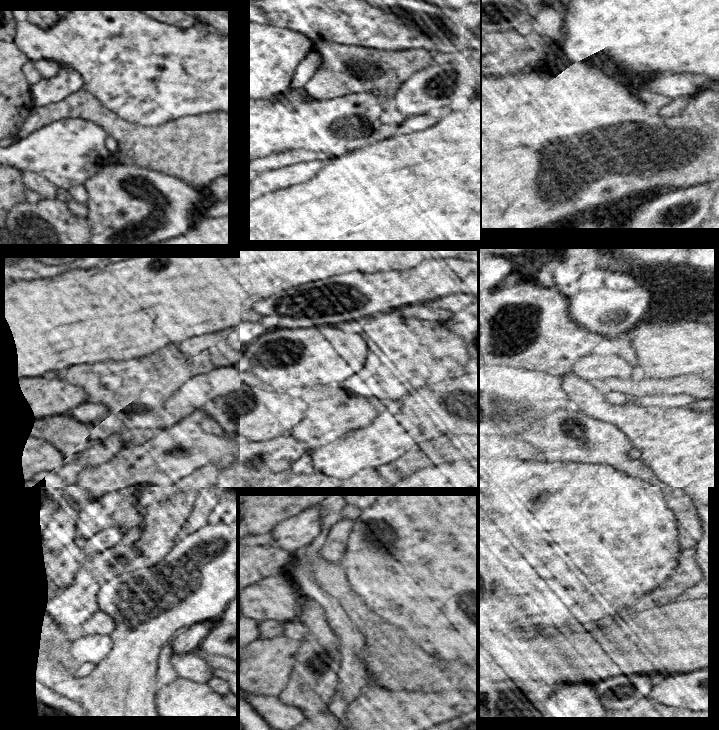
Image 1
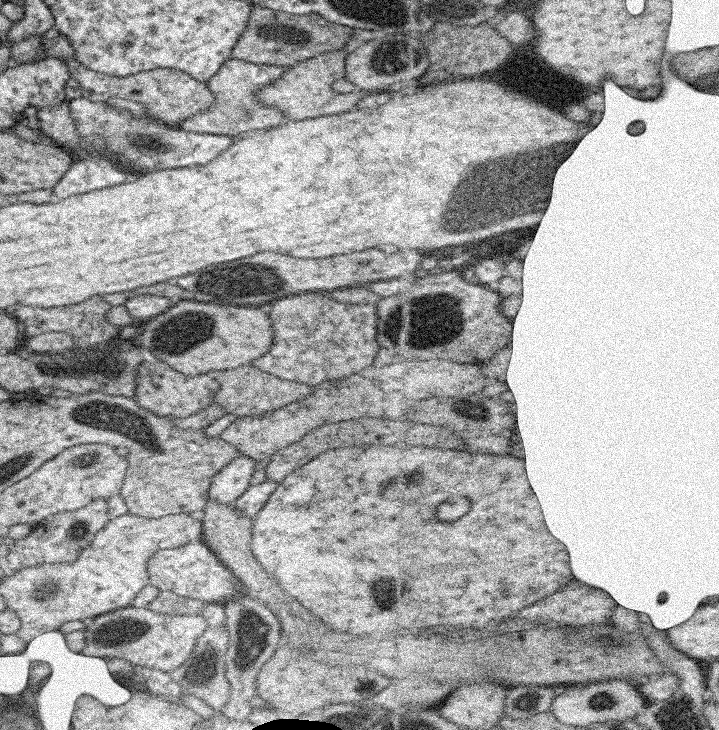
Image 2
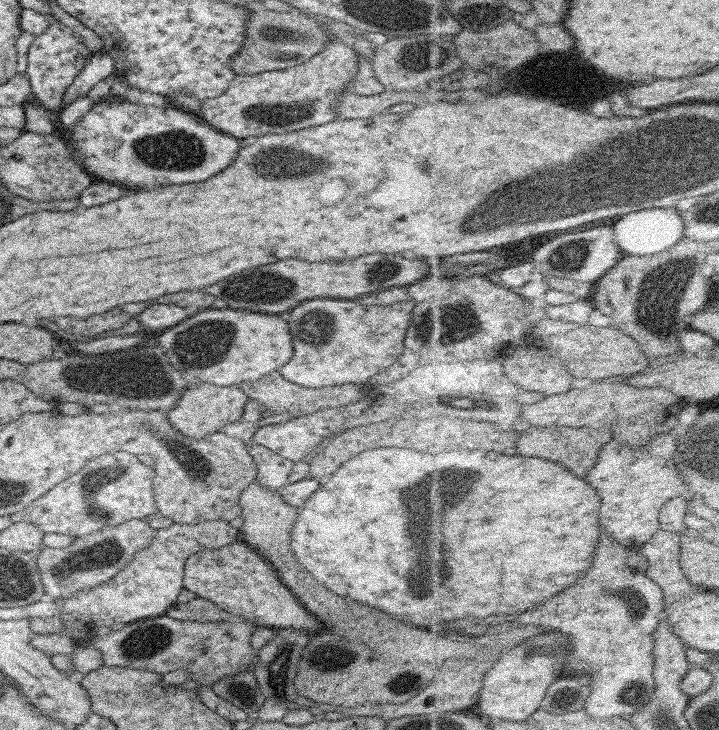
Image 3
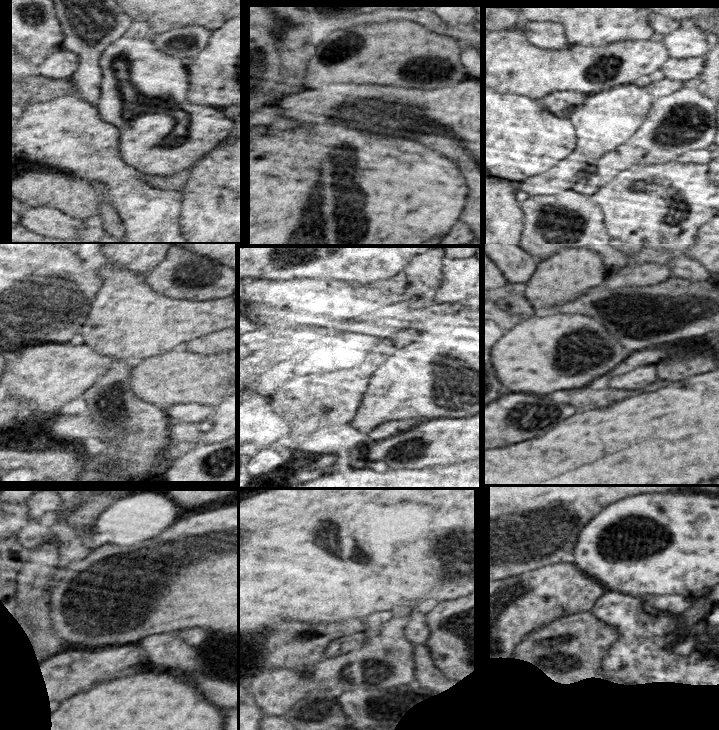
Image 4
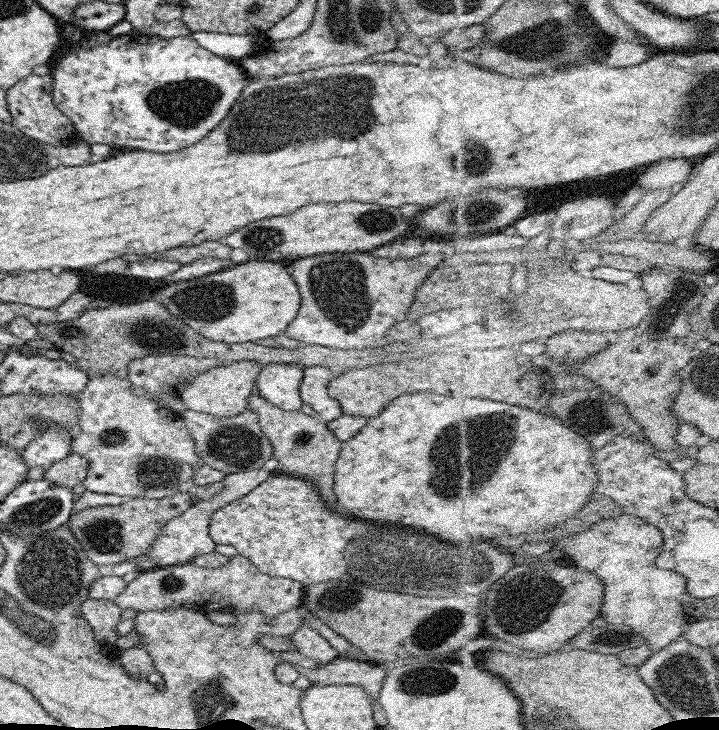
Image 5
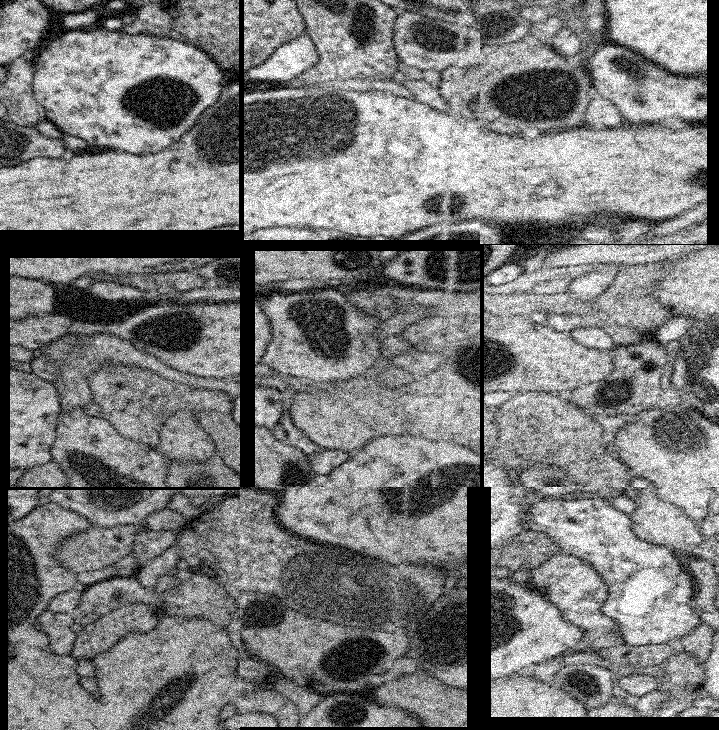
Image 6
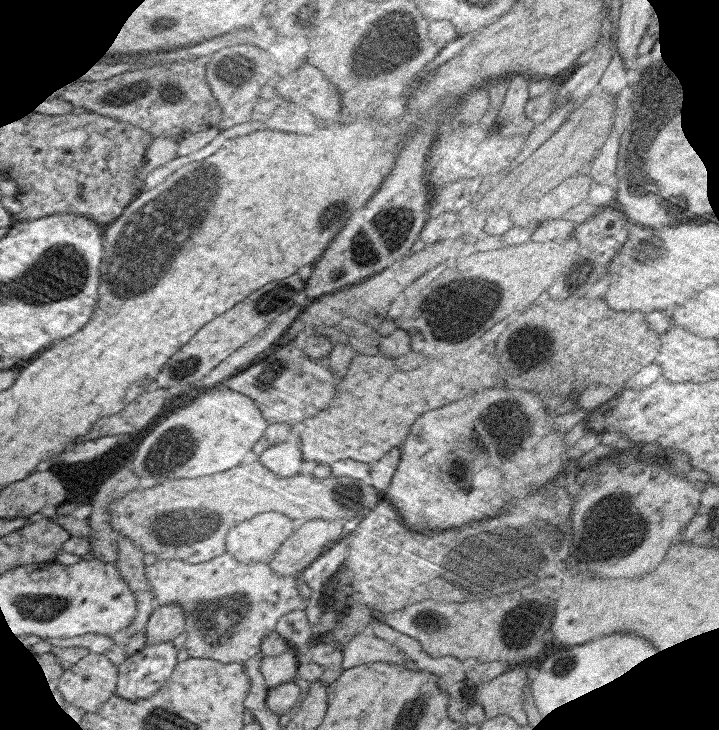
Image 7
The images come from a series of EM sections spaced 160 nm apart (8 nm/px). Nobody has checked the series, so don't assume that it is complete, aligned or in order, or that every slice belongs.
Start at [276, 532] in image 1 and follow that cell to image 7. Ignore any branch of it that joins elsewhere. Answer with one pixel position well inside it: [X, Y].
[284, 461]

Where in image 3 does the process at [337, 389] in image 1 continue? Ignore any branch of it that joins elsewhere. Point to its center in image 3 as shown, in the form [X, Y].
[279, 396]

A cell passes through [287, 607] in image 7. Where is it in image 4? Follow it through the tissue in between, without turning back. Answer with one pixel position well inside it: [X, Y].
[658, 208]

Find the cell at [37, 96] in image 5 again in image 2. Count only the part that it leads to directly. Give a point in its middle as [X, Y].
[8, 164]

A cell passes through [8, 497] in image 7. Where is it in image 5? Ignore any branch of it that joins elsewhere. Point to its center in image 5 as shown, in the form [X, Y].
[43, 290]

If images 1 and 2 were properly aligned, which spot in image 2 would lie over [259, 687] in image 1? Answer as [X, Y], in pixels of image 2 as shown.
[158, 659]

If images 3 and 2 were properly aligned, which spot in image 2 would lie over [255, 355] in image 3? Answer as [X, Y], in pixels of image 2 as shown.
[225, 348]

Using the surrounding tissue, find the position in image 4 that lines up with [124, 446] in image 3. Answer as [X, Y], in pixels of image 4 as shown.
[641, 246]

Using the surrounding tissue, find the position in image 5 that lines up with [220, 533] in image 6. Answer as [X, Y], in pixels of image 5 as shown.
[262, 507]

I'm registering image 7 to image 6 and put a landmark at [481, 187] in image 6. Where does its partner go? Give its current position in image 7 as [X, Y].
[384, 152]

